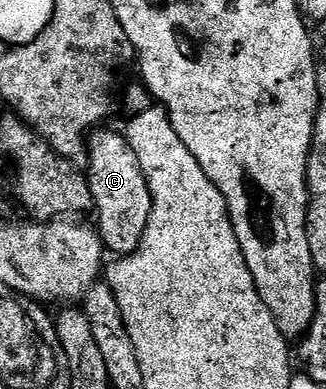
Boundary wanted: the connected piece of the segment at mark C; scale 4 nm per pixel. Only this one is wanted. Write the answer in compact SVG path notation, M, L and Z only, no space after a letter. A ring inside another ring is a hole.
M99 127L91 132L88 138L90 167L88 176L90 190L94 200L93 212L98 213L96 228L103 246L114 255L134 253L144 235L148 215L152 209L152 195L136 159L136 151L126 142L121 132L113 133L110 127Z

